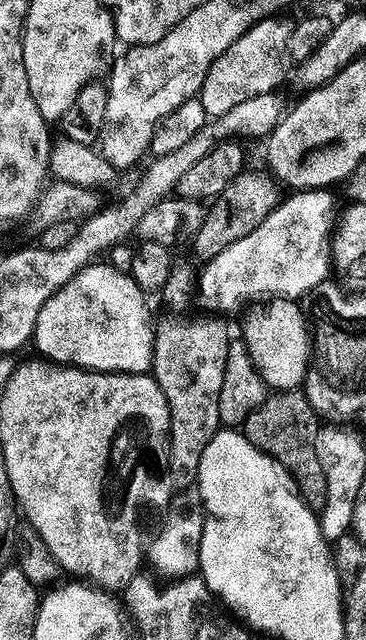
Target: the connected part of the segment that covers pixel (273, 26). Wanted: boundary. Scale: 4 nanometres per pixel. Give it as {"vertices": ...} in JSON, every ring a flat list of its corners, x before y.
{"vertices":[[270,17,259,21,231,49,219,53,207,69,207,77,201,86,199,96,206,116,216,117,225,113,231,113,243,101,251,101,253,97,259,97,263,93,271,93,278,90,285,79,285,63,287,64,287,37,290,24,284,23,281,17]]}

